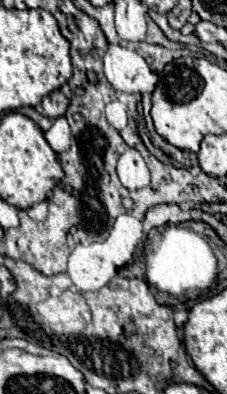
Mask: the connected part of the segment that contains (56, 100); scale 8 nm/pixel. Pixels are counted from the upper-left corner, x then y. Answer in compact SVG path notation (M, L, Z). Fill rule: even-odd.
M54 90L52 94L44 96L42 100L42 114L48 116L48 118L58 118L58 116L64 116L66 108L68 108L68 98L60 92L60 90Z

